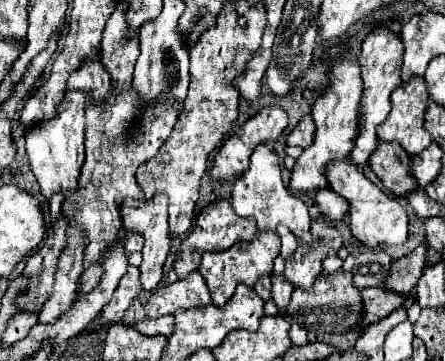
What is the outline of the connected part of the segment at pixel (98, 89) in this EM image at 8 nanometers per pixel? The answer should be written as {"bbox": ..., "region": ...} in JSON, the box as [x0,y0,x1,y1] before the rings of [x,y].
{"bbox":[67,55,111,101],"region":[[[101,55],[87,57],[83,65],[69,75],[67,91],[79,91],[91,93],[95,101],[101,101],[107,95],[107,89],[111,89],[111,75],[107,75],[107,69],[101,63]]]}

